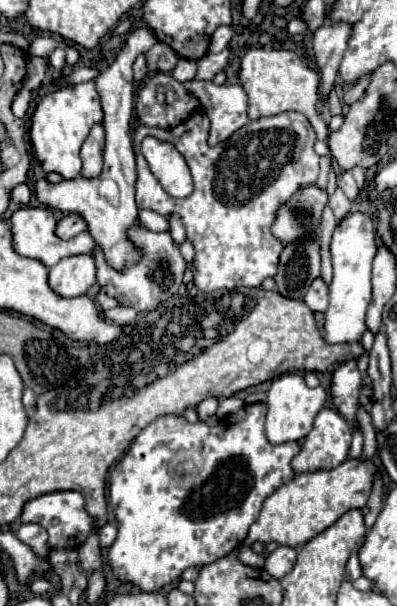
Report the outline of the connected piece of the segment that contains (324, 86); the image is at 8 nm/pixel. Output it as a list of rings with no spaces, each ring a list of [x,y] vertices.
[[[327,23],[315,31],[313,47],[315,47],[315,59],[319,67],[319,77],[321,77],[321,99],[327,101],[335,77],[339,71],[339,63],[343,57],[343,51],[347,47],[351,27],[347,23]]]

